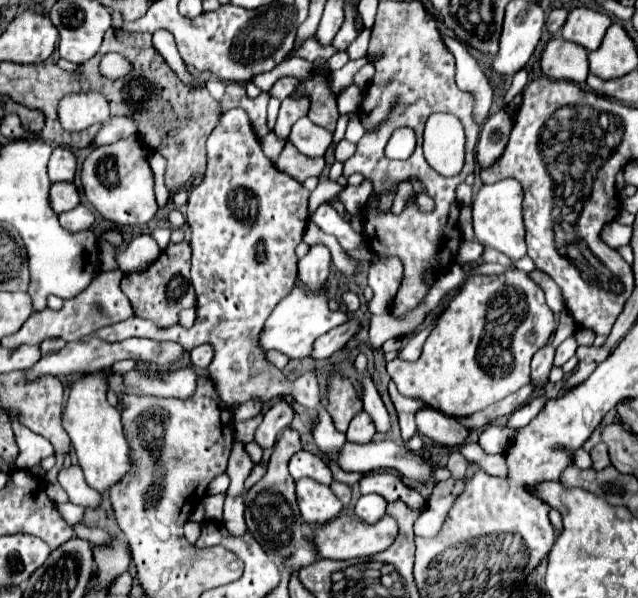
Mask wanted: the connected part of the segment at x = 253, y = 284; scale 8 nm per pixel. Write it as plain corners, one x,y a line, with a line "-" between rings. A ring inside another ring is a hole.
240,108
228,110
218,128
210,134
206,142
208,150
208,168
204,180
192,190
188,204
186,204
186,220
190,226
190,246
192,246
192,286
196,292
196,320
190,330
179,331
179,326
159,328
152,321
132,317
100,328
92,336
84,336
82,342
90,338
100,338
104,342
120,342
128,338
148,338
159,342
175,341
188,351
201,344
210,344
214,348
214,360
208,366
210,378
216,382
220,398
232,406
236,402
246,402
250,398
262,398
262,402
276,398
276,396
292,396
298,404
308,410
320,414
320,418
328,416
326,408
320,400
320,386
316,380
316,370
304,372
294,384
286,380
286,376
266,360
266,352
260,350
258,338
268,320
268,314
276,308
276,304
288,296
296,282
296,246
302,242
302,234
308,224
308,196
310,192
290,178
288,174
280,172
262,152
260,142
250,126
248,114

